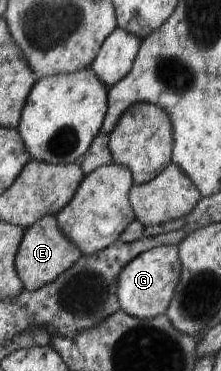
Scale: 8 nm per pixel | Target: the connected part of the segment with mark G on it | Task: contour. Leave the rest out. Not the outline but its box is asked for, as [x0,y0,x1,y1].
[118,245,182,319]

